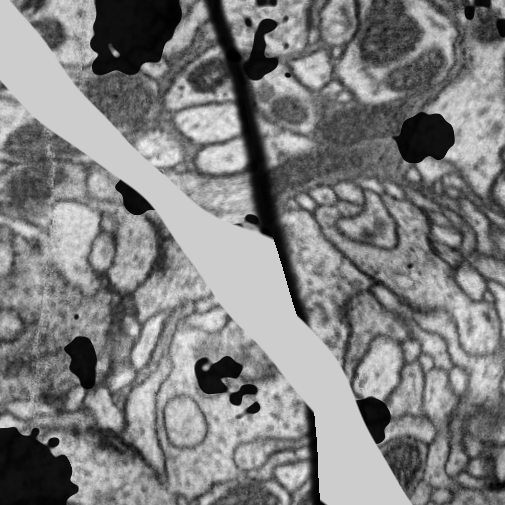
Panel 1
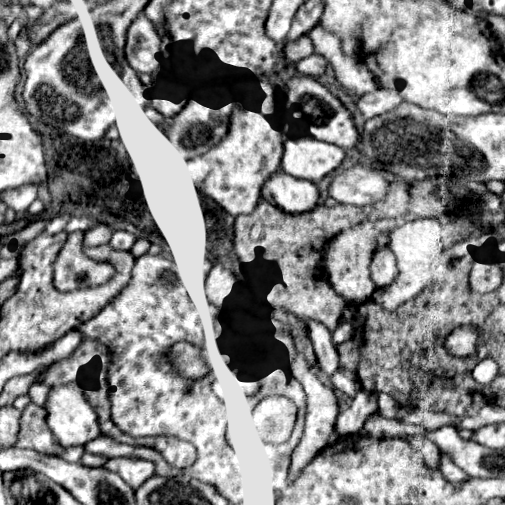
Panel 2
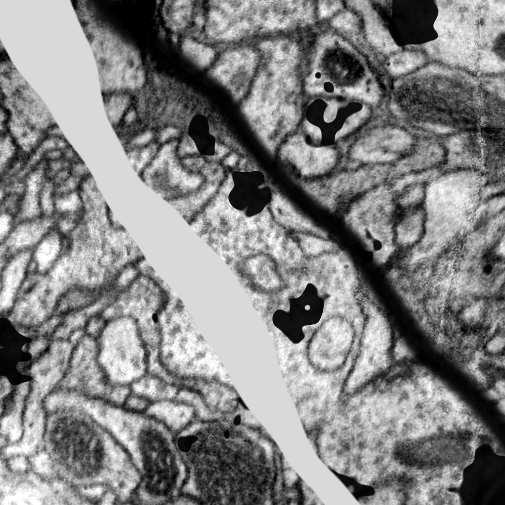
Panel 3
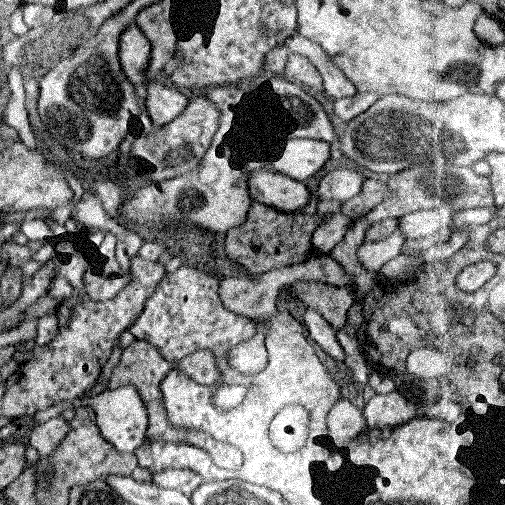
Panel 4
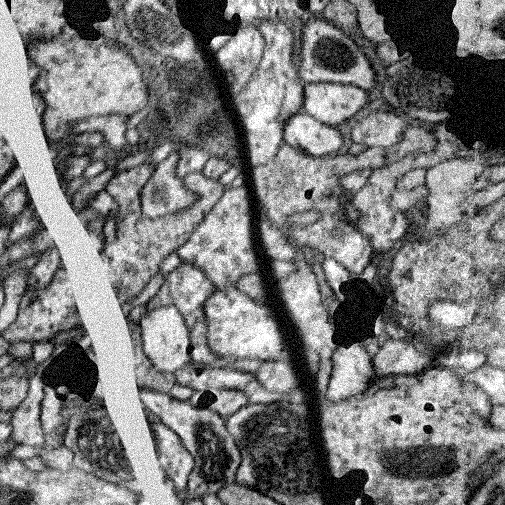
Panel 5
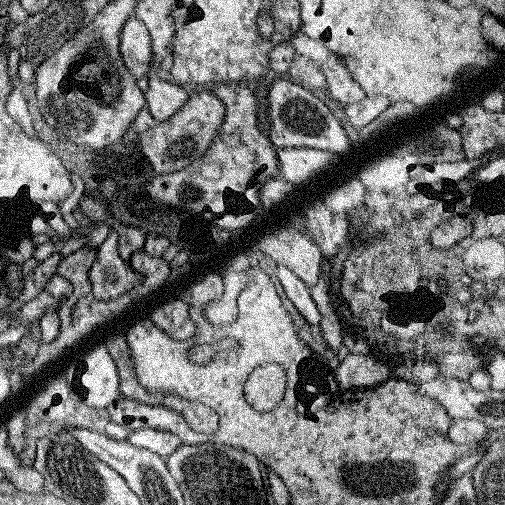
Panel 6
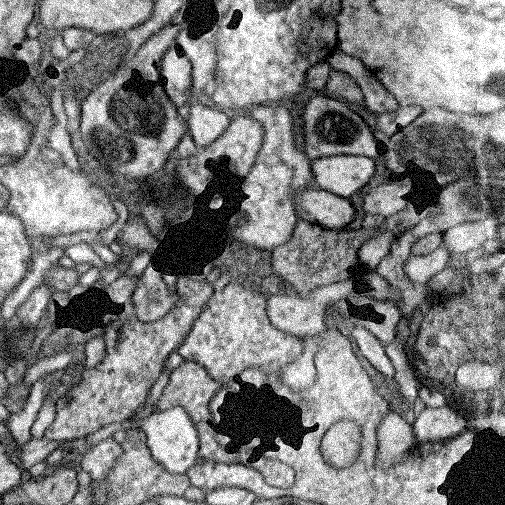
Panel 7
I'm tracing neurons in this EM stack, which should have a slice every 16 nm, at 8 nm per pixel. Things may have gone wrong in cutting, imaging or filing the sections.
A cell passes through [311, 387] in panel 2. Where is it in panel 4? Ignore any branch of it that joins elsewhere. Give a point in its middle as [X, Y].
[345, 422]

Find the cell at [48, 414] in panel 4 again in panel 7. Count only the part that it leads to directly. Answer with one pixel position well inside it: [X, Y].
[172, 437]

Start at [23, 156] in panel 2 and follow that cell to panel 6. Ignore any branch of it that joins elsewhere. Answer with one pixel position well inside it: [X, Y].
[10, 168]

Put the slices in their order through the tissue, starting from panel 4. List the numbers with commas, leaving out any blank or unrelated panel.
4, 7, 6, 5, 3, 1, 2

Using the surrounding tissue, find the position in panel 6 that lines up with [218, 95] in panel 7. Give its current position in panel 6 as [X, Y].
[177, 69]

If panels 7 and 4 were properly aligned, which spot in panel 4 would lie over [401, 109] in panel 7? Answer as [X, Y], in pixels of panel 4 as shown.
[359, 94]

